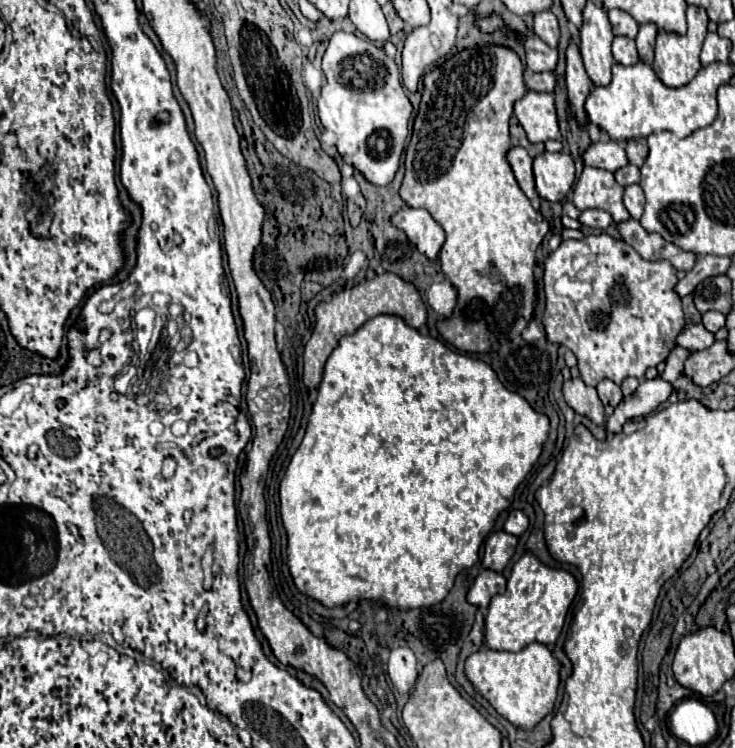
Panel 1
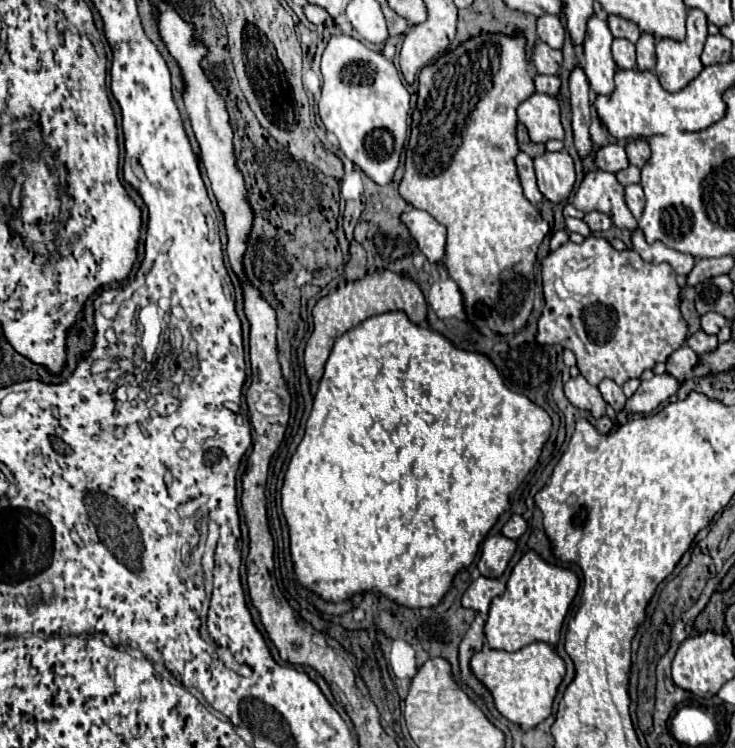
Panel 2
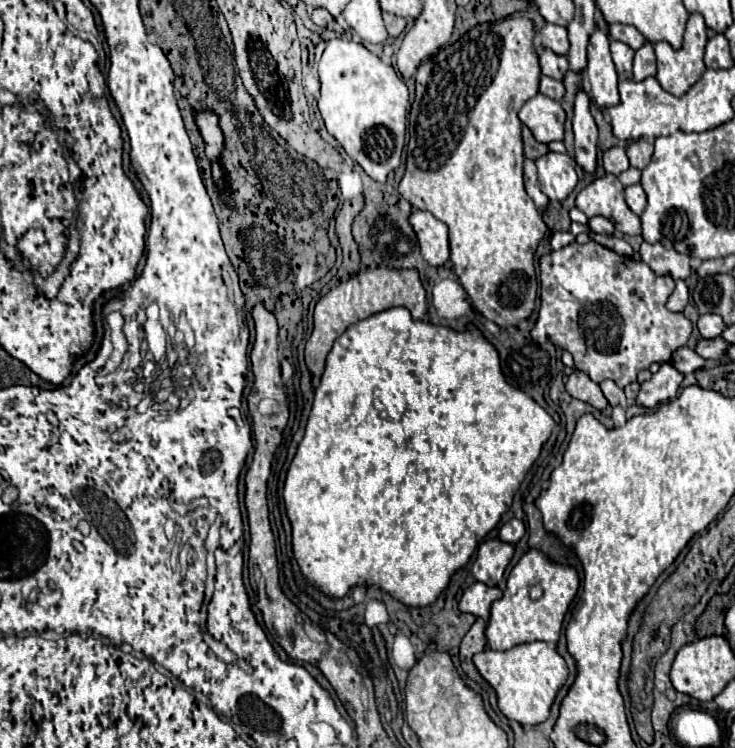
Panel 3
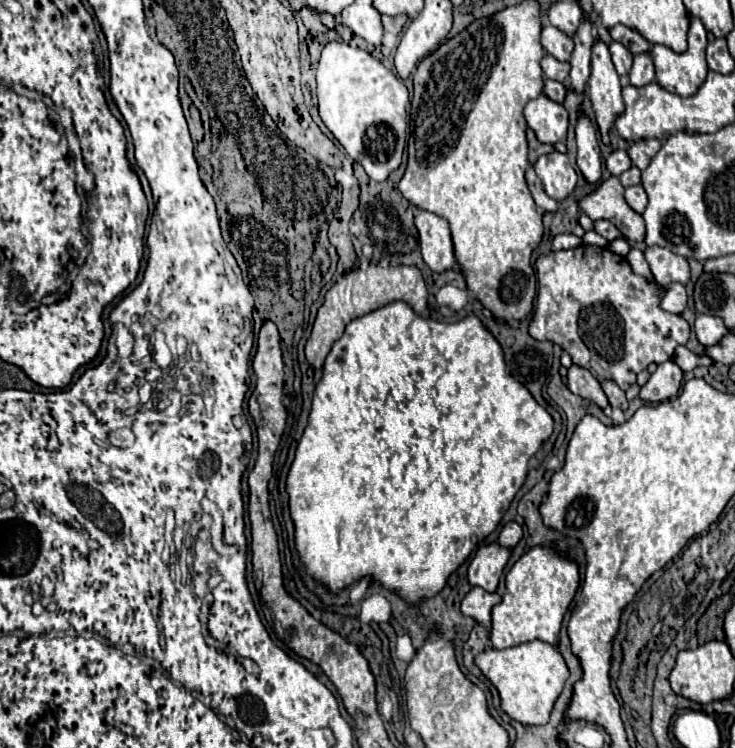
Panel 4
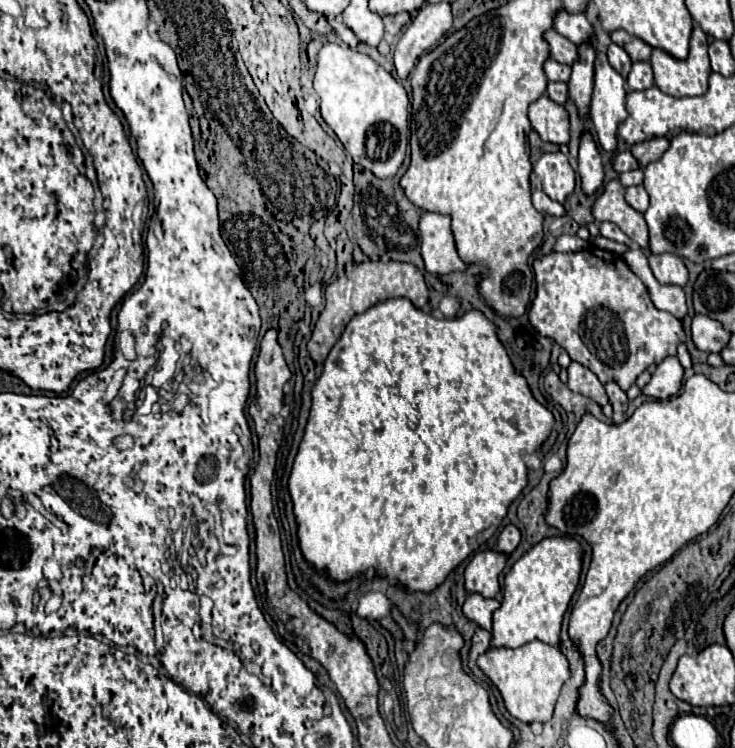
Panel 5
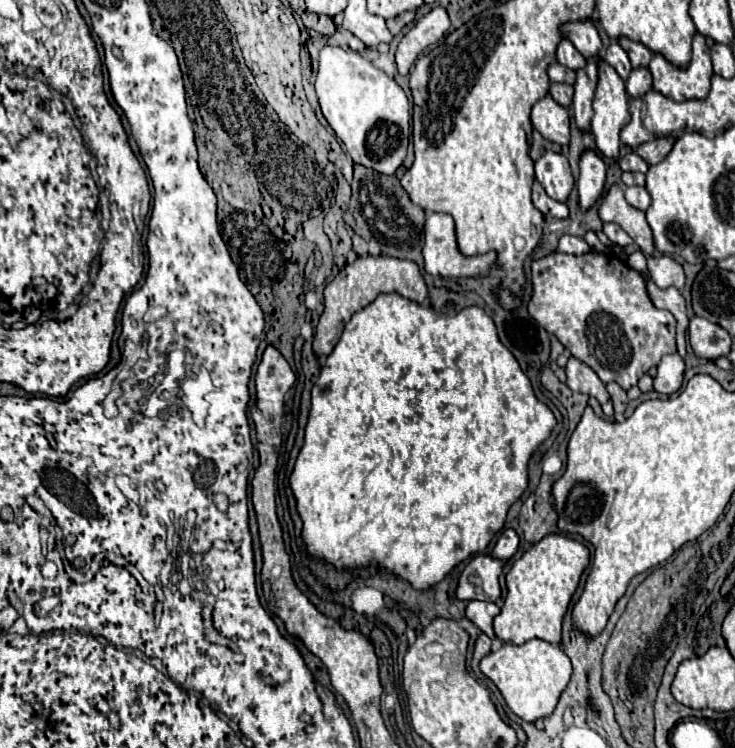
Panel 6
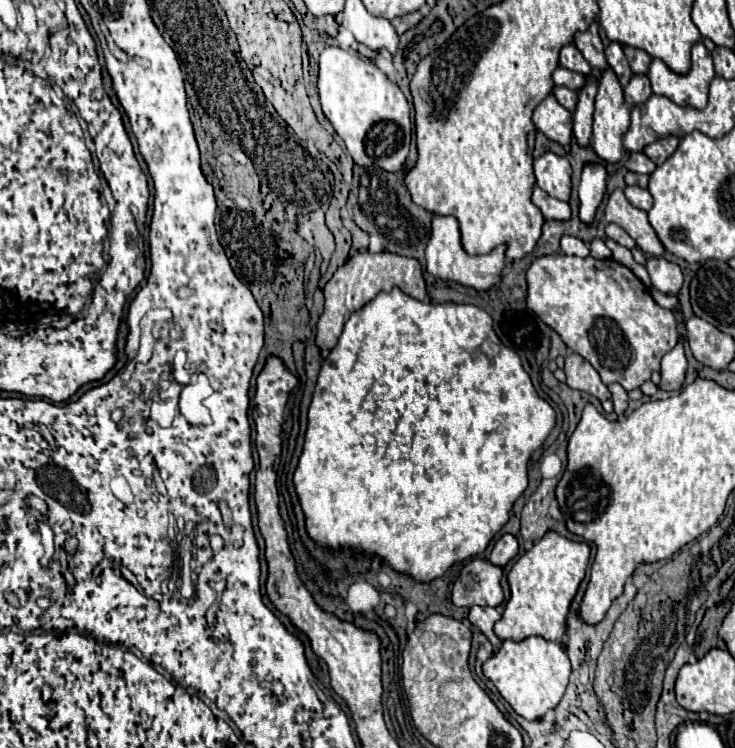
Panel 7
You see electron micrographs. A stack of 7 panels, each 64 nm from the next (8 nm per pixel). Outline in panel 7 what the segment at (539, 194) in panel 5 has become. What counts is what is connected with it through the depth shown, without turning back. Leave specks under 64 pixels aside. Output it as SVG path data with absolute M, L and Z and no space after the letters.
M534 186L532 202L540 208L540 212L544 214L546 220L568 220L570 218L570 206L568 206L568 202L562 202L562 200L556 200L556 198L548 196L538 186Z

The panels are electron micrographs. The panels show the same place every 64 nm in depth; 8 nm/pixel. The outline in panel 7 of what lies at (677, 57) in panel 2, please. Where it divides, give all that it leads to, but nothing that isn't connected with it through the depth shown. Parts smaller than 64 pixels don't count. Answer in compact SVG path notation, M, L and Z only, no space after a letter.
M702 42L692 48L692 68L688 74L672 72L658 58L652 60L648 72L654 94L666 96L678 106L692 106L698 110L706 106L708 88L714 76L716 74L712 66L712 56Z

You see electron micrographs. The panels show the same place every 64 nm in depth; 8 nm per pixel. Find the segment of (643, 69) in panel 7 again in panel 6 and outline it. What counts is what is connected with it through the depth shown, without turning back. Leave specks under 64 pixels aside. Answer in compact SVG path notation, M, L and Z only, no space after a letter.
M620 38L618 44L628 52L628 58L632 62L632 68L646 68L650 64L650 58L652 58L652 52L644 46L644 44L638 44L638 42L632 42L628 38Z

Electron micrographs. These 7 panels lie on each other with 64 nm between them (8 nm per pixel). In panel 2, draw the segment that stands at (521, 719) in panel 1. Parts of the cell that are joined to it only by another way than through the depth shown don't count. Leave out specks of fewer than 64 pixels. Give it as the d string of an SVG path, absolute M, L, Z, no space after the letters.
M546 642L528 644L516 652L484 648L472 656L472 672L490 690L498 712L522 730L534 728L552 714L552 702L566 674L564 660Z

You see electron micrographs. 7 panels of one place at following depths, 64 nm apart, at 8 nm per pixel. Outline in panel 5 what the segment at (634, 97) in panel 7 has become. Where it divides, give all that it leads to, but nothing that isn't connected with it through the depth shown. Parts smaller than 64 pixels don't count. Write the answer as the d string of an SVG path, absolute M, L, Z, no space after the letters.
M636 62L632 64L632 70L628 74L628 90L636 92L636 90L646 90L654 86L654 78L652 78L652 68L648 62Z

